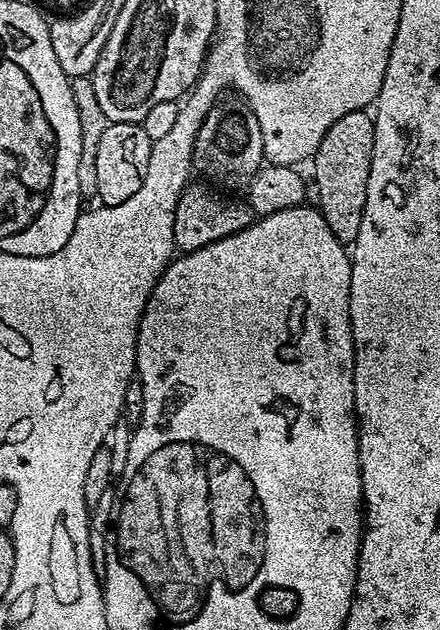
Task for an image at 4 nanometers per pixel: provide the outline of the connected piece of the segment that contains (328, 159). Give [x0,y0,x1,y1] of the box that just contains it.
[310,111,375,246]

